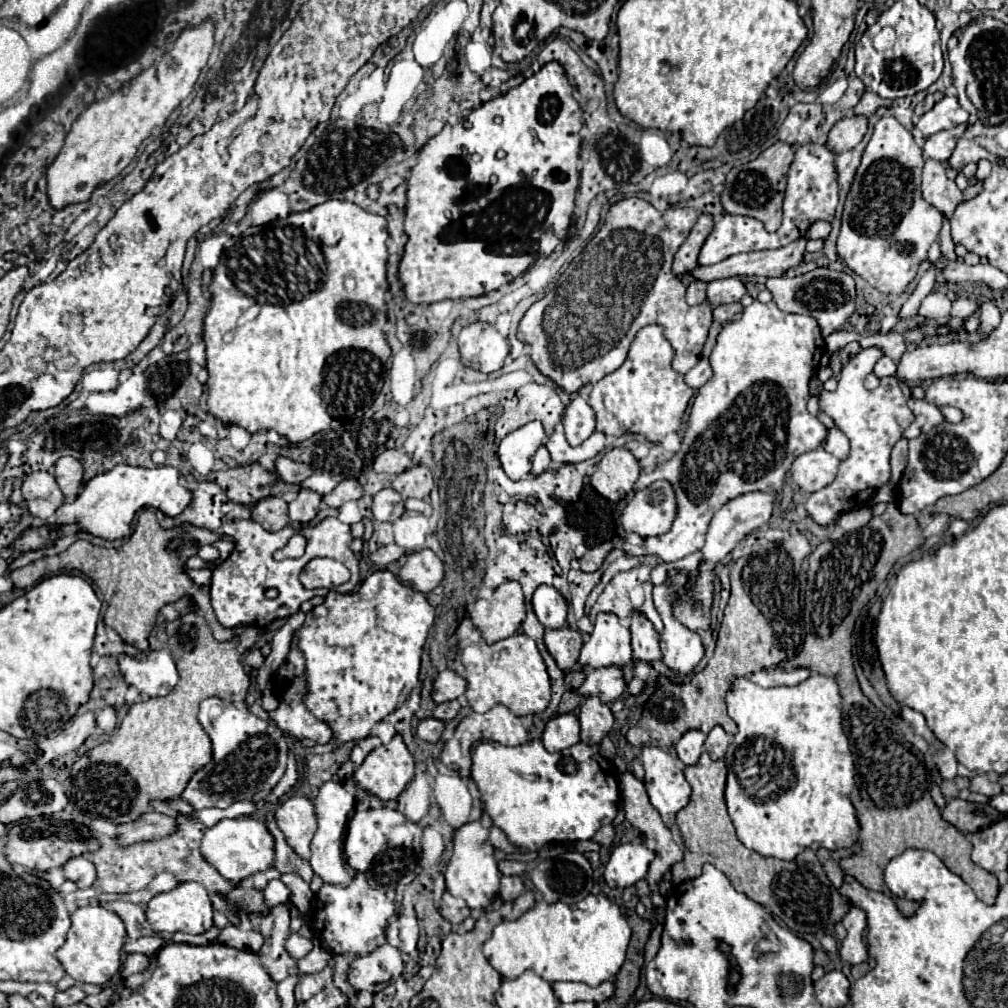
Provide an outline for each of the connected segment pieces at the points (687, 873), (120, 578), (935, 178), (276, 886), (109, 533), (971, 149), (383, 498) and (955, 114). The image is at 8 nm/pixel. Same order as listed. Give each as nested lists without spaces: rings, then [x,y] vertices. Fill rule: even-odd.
[[[702,753],[696,765],[688,765],[684,769],[684,775],[692,787],[692,797],[690,797],[690,803],[676,813],[676,823],[682,833],[682,841],[684,841],[684,859],[672,865],[674,883],[696,879],[702,871],[702,865],[712,863],[732,881],[736,891],[748,895],[750,899],[766,907],[766,911],[772,913],[776,919],[784,917],[784,925],[796,931],[798,935],[826,931],[828,927],[832,927],[832,923],[836,925],[838,921],[842,921],[850,905],[846,897],[842,897],[836,889],[832,889],[832,885],[834,887],[842,885],[844,873],[838,867],[838,861],[842,857],[852,855],[852,849],[836,849],[836,851],[818,849],[818,857],[812,849],[806,849],[792,861],[764,857],[756,851],[750,851],[738,841],[734,833],[734,825],[726,811],[726,801],[724,801],[726,763],[724,759],[714,761],[710,759],[708,753]]]
[[[144,509],[138,517],[138,525],[134,533],[126,539],[126,543],[120,549],[106,549],[106,547],[96,547],[88,541],[76,541],[72,543],[64,553],[54,555],[54,557],[42,557],[26,567],[20,567],[10,573],[10,579],[18,589],[26,589],[36,585],[44,575],[68,569],[68,571],[80,571],[86,577],[90,577],[102,591],[104,601],[110,605],[104,613],[104,623],[112,627],[126,643],[134,645],[140,651],[148,649],[148,635],[154,629],[158,611],[174,603],[183,596],[189,595],[199,607],[198,614],[206,617],[214,637],[218,641],[228,641],[234,637],[232,629],[226,629],[218,623],[214,609],[210,605],[209,585],[196,585],[188,575],[186,575],[186,561],[198,553],[200,545],[214,543],[218,539],[234,541],[228,535],[218,535],[208,529],[196,527],[196,525],[180,525],[174,529],[162,529],[158,519],[154,517],[152,509]]]
[[[926,159],[922,169],[922,197],[942,211],[942,215],[952,217],[956,205],[962,201],[962,191],[946,177],[944,163]]]
[[[276,879],[276,881],[270,881],[266,885],[264,895],[266,895],[266,903],[270,907],[274,907],[274,905],[280,905],[280,903],[286,903],[288,897],[290,897],[290,891],[288,891],[288,887],[282,881]]]
[[[116,465],[112,471],[92,477],[80,491],[80,495],[72,503],[62,503],[56,509],[56,519],[52,527],[78,525],[80,531],[86,531],[100,539],[124,539],[132,533],[132,521],[136,511],[142,507],[156,507],[162,513],[174,517],[186,509],[192,499],[192,493],[178,483],[180,473],[174,467],[132,467],[132,465]]]
[[[962,137],[962,139],[958,139],[956,149],[952,151],[950,159],[946,161],[946,167],[952,167],[952,169],[960,171],[960,169],[966,167],[968,163],[972,163],[972,161],[980,161],[980,159],[990,159],[992,163],[998,163],[996,157],[994,157],[992,153],[988,153],[986,149],[982,149],[976,141]]]
[[[384,487],[382,491],[378,491],[374,495],[374,503],[372,503],[372,513],[378,521],[396,521],[402,513],[404,513],[404,503],[398,491],[394,491],[392,487]]]
[[[944,97],[938,101],[928,113],[924,113],[918,121],[918,129],[924,133],[924,137],[930,137],[942,129],[952,129],[960,123],[968,121],[968,113],[958,105],[956,97]]]

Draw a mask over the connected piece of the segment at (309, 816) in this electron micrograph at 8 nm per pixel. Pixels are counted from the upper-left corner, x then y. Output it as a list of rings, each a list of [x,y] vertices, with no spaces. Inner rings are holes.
[[[288,797],[276,811],[276,823],[294,853],[308,861],[310,841],[316,833],[316,815],[312,801],[306,797]]]

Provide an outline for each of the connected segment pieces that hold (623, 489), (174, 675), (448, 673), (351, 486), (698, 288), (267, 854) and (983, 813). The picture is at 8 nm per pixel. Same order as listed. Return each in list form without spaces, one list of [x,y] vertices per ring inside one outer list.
[[[616,447],[602,457],[596,473],[590,477],[590,483],[600,495],[618,503],[632,491],[638,477],[638,459],[626,447]]]
[[[162,649],[162,651],[152,651],[148,653],[146,659],[136,659],[131,658],[126,654],[121,654],[118,657],[118,667],[120,667],[120,673],[124,677],[124,681],[132,687],[138,689],[138,693],[146,695],[146,697],[158,697],[158,695],[168,695],[174,685],[178,683],[178,671],[176,671],[176,665],[172,661],[172,655],[170,651]]]
[[[446,669],[442,673],[438,673],[436,681],[434,681],[434,691],[432,691],[432,699],[436,703],[446,703],[452,699],[458,699],[460,695],[464,695],[466,691],[466,681],[456,675],[452,669]]]
[[[344,479],[344,481],[340,481],[340,483],[332,489],[332,493],[324,495],[322,501],[324,501],[328,507],[340,507],[340,505],[344,505],[346,501],[356,501],[356,499],[360,499],[360,497],[362,497],[362,487],[360,487],[360,483],[358,483],[356,479]]]
[[[692,281],[688,285],[688,303],[690,305],[698,305],[698,303],[704,303],[706,301],[706,281]]]
[[[236,817],[236,819],[222,819],[214,827],[206,829],[202,837],[200,851],[204,859],[226,879],[240,883],[242,879],[266,871],[274,863],[274,837],[266,829],[262,821],[252,817]]]
[[[956,797],[956,799],[948,801],[946,809],[942,811],[942,817],[948,823],[952,823],[956,829],[960,829],[964,835],[968,835],[968,833],[974,833],[982,827],[996,823],[1002,817],[1002,813],[990,805],[970,803],[970,801]]]

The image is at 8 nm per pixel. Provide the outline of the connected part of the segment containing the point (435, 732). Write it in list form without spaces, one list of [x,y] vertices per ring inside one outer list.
[[[430,717],[430,719],[420,721],[420,725],[418,725],[418,731],[416,731],[416,733],[418,733],[418,737],[420,737],[422,741],[436,743],[436,741],[440,739],[442,731],[444,731],[444,721]]]

